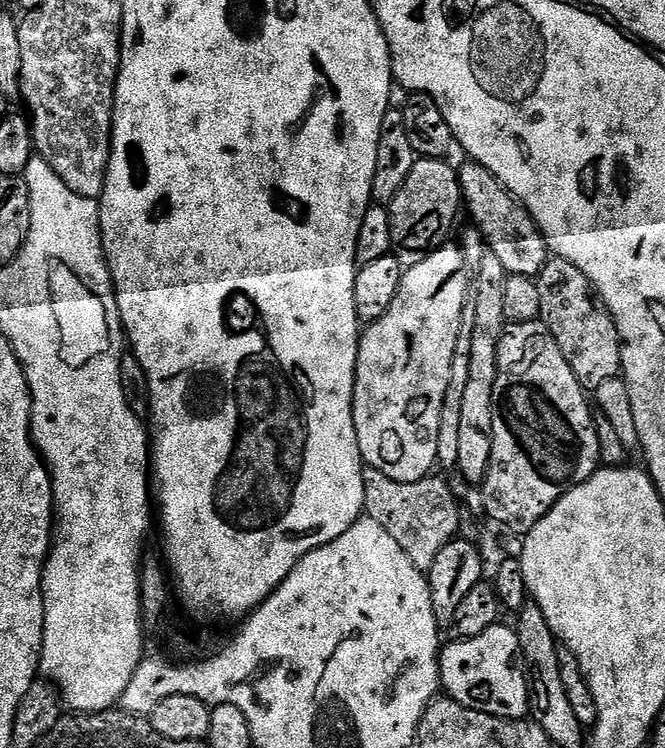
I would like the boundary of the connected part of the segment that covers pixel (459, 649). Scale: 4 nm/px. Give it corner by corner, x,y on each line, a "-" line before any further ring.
497,622
474,638
449,643
449,648
445,647
438,656
443,695
484,718
504,718
508,716
507,712
514,711
516,695
520,692
520,672
516,669
517,633
513,632
504,622

